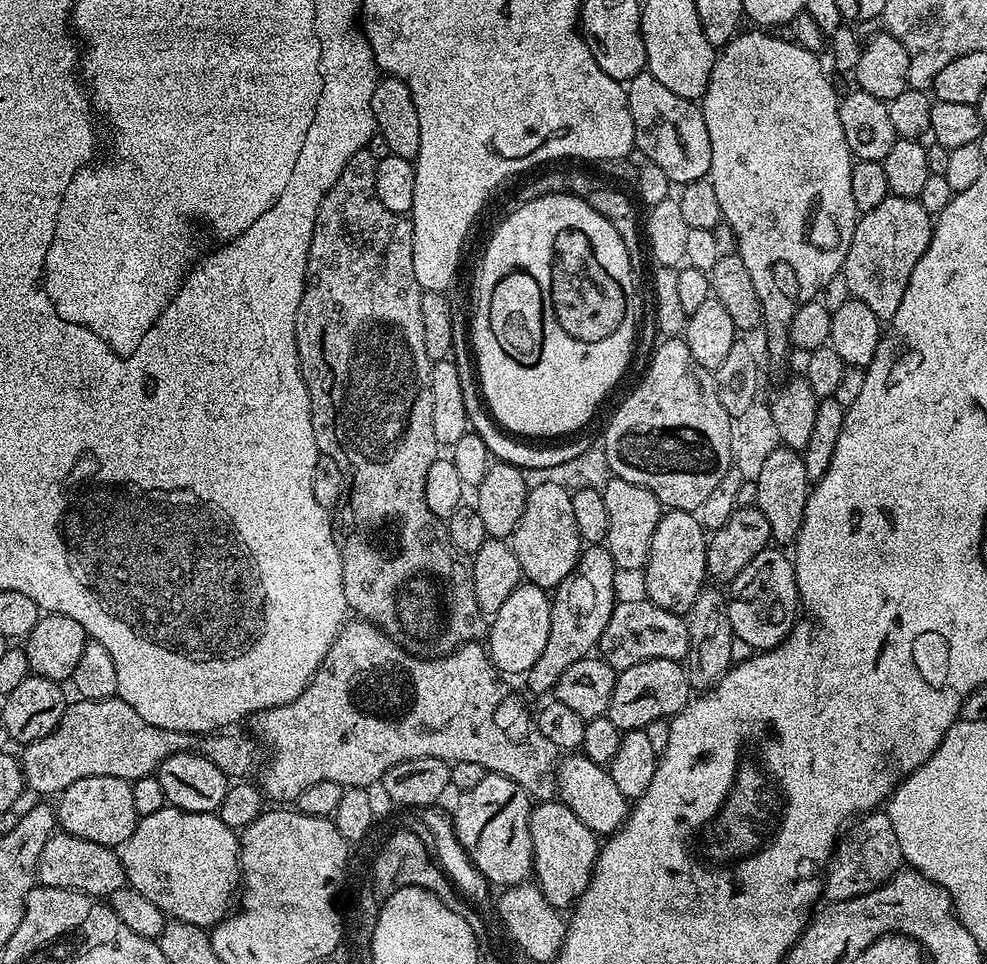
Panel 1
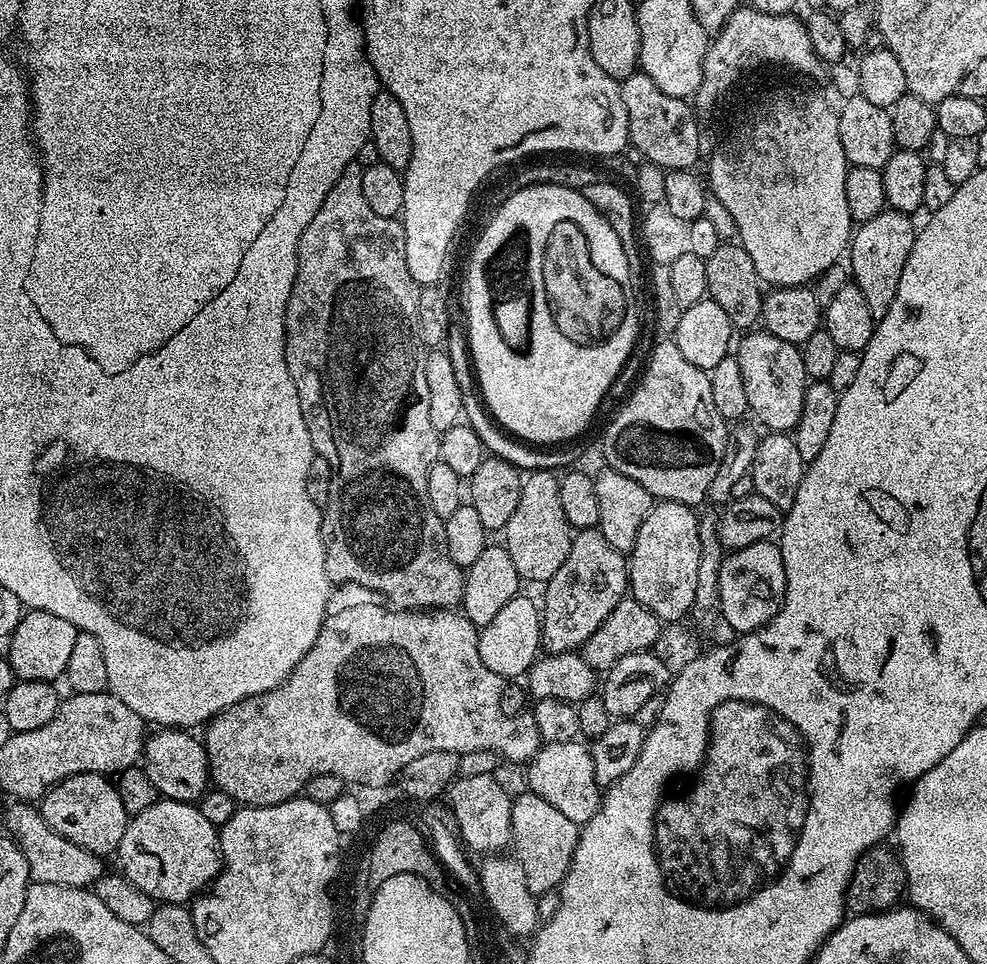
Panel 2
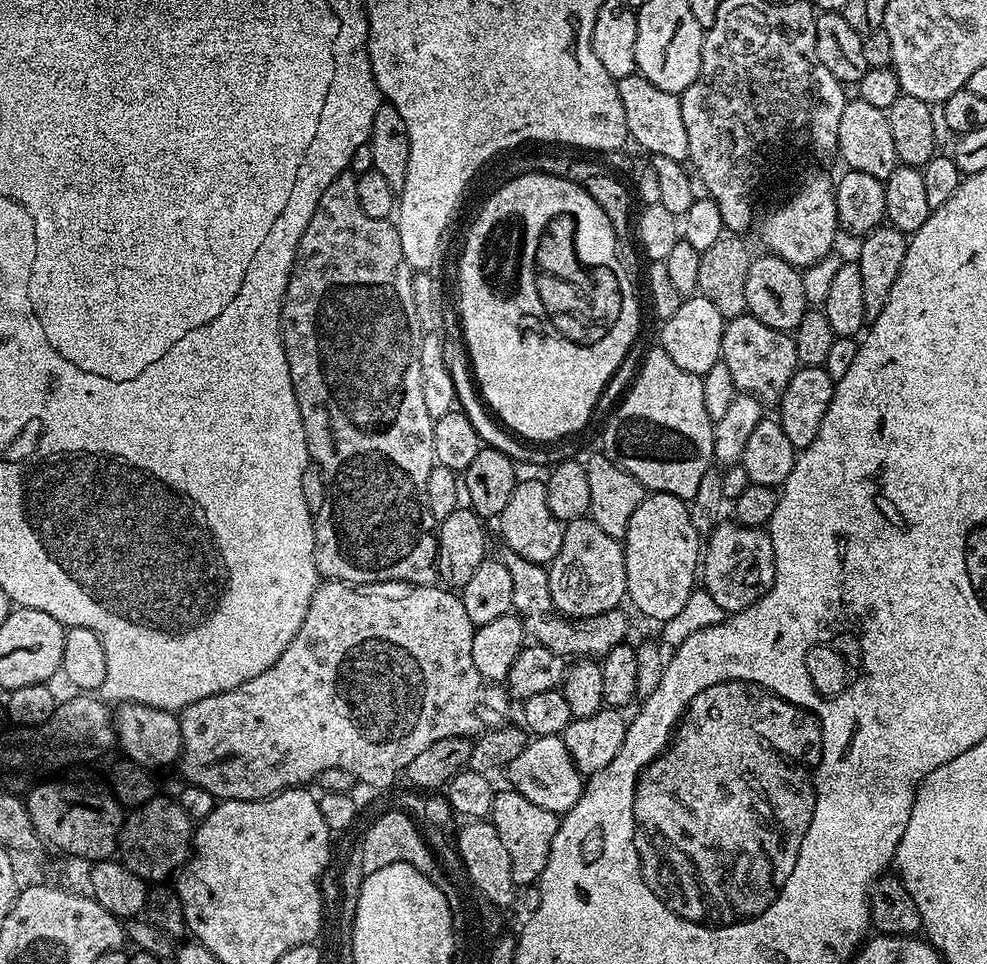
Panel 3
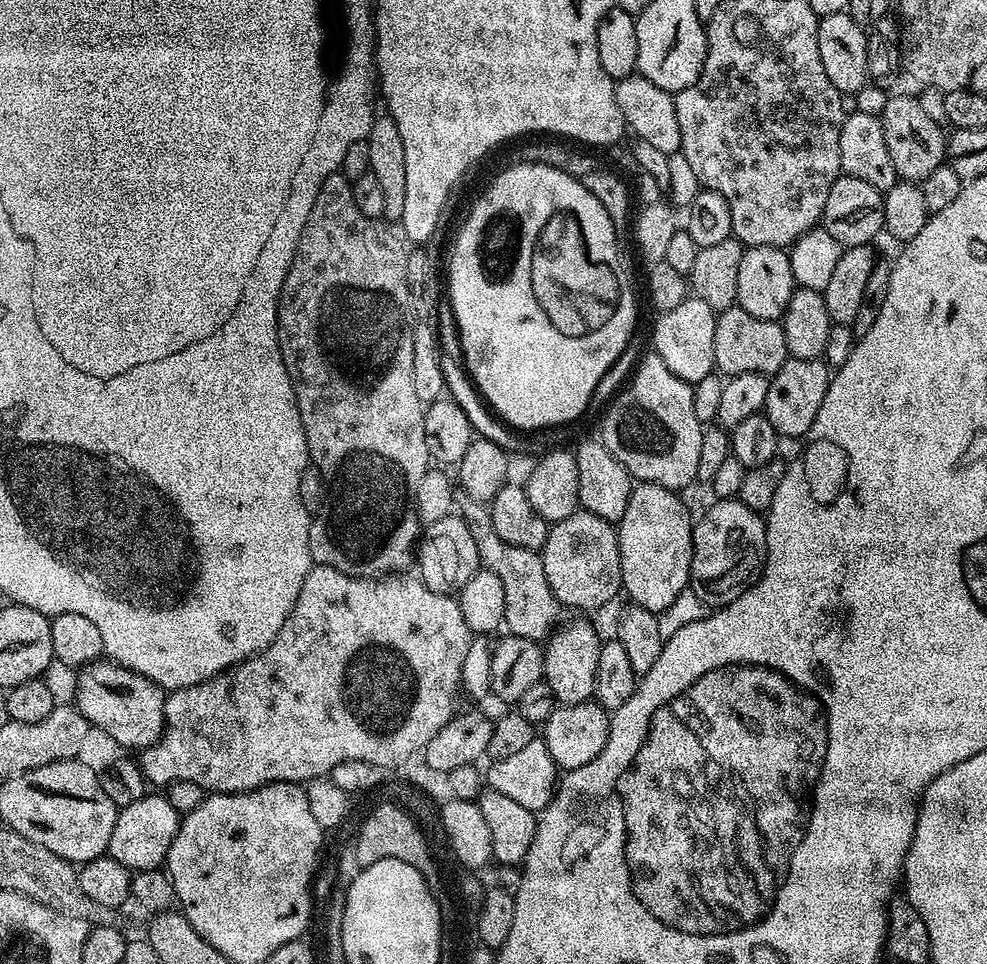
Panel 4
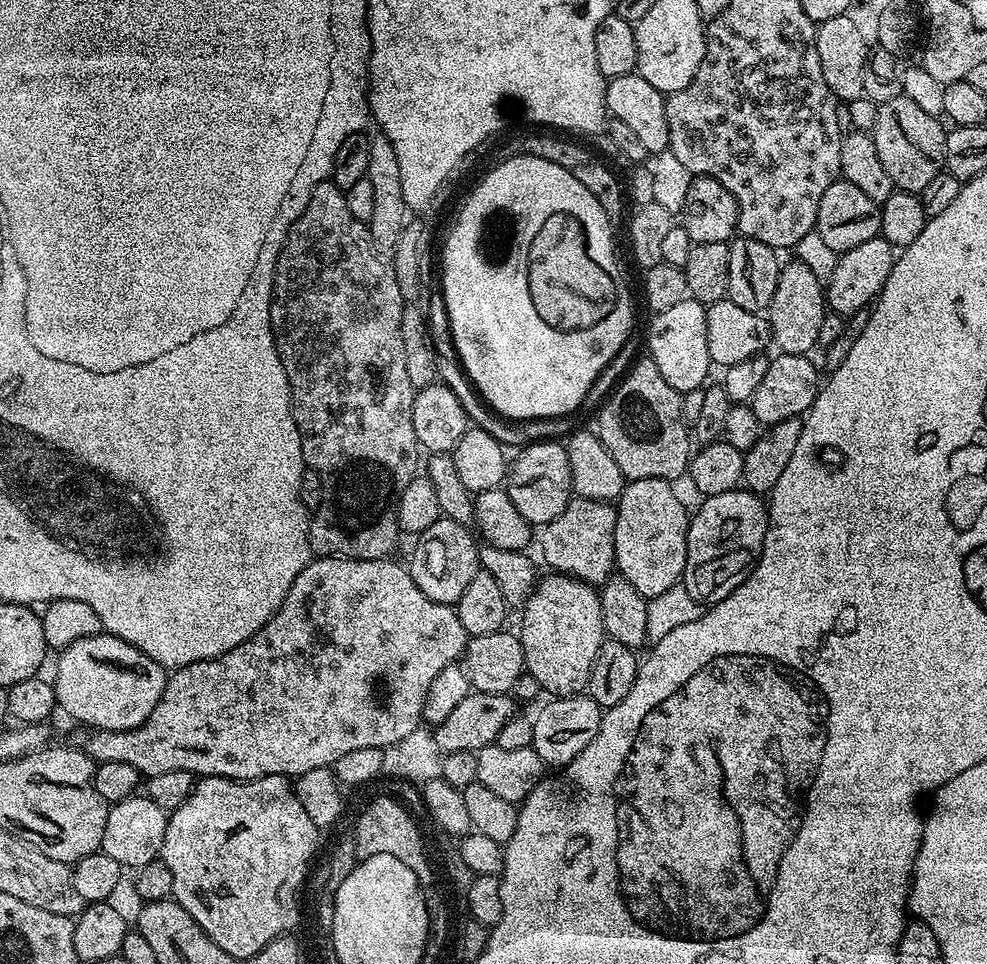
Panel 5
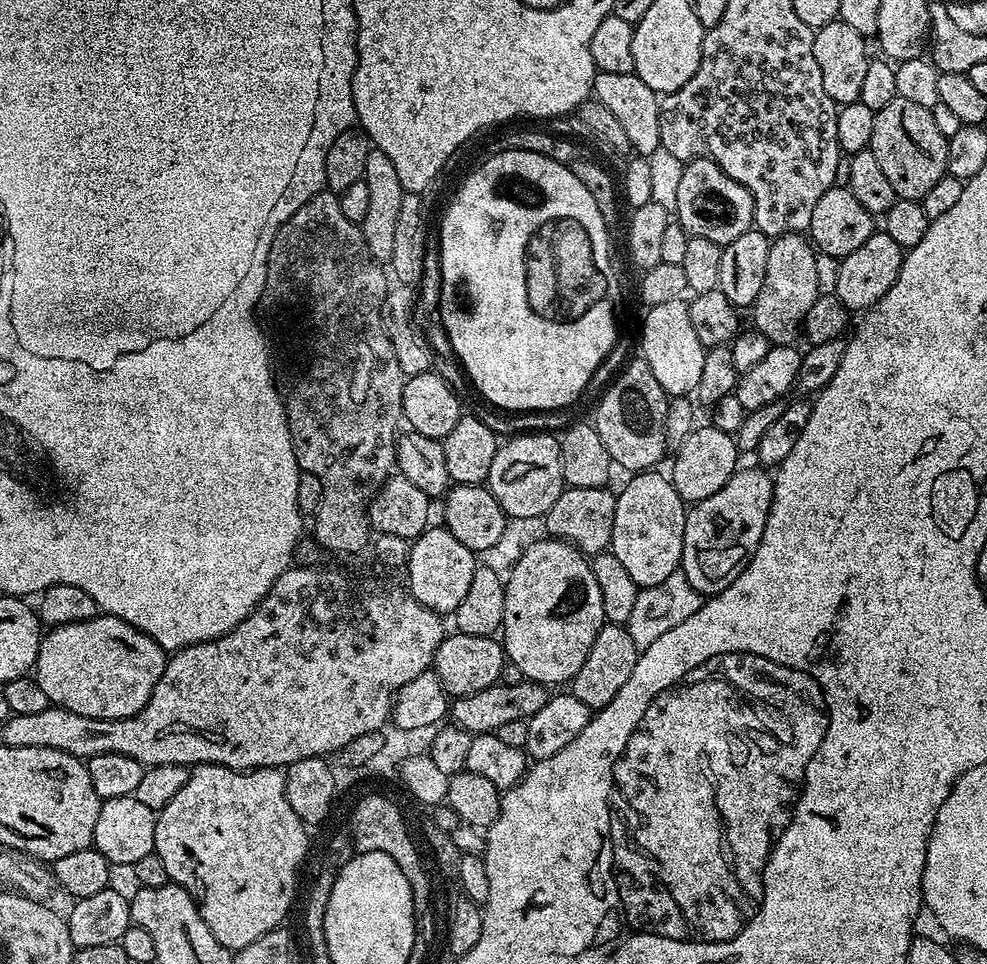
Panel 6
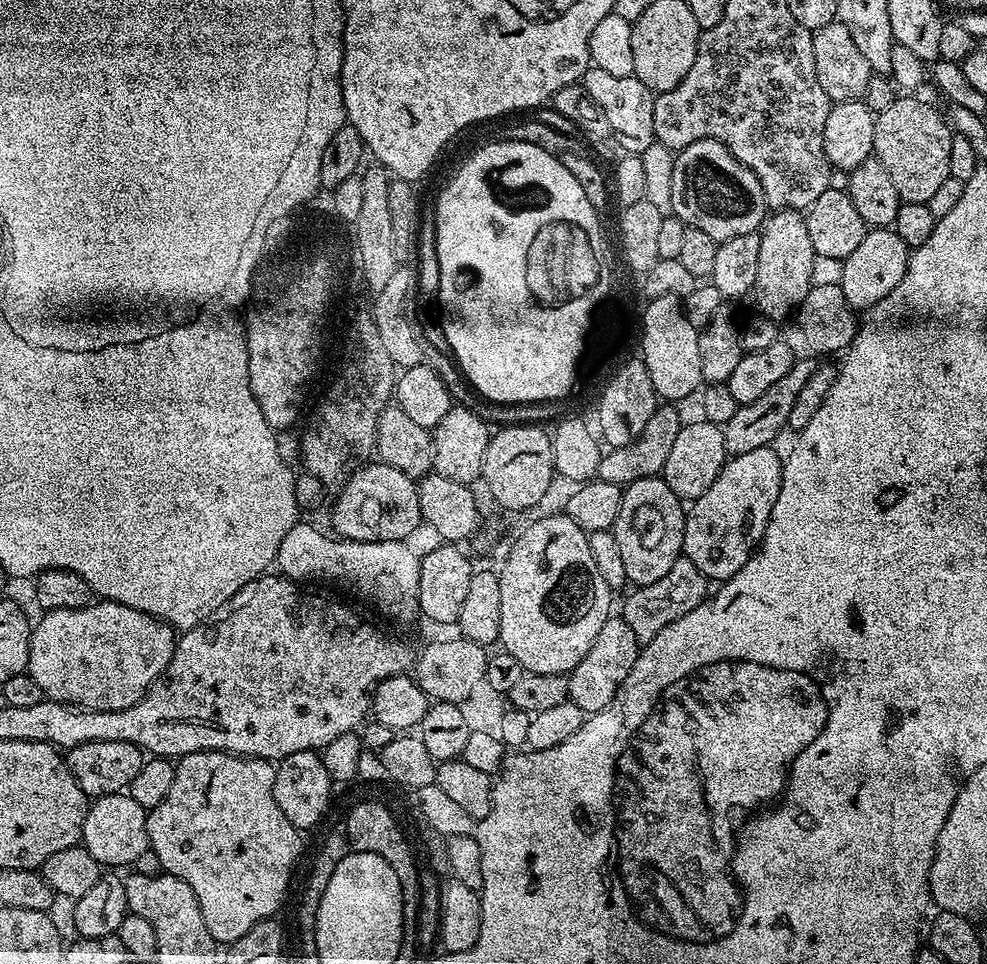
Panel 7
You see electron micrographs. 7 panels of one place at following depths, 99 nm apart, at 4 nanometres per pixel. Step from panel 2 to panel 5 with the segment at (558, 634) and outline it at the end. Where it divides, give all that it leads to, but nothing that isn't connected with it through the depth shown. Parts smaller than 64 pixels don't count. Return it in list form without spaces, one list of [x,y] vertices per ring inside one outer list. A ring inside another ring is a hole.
[[[573,498],[566,510],[554,518],[554,522],[543,525],[538,532],[540,552],[553,573],[573,576],[593,586],[604,584],[613,575],[616,566],[614,554],[614,526],[616,509],[607,500]]]

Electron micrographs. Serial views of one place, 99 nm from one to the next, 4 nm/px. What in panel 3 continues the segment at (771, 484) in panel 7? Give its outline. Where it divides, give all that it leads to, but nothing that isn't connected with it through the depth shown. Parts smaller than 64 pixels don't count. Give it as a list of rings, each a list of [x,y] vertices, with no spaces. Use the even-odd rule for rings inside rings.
[[[721,522],[707,537],[702,552],[702,588],[726,614],[740,612],[762,599],[770,590],[775,573],[774,546],[764,528]]]

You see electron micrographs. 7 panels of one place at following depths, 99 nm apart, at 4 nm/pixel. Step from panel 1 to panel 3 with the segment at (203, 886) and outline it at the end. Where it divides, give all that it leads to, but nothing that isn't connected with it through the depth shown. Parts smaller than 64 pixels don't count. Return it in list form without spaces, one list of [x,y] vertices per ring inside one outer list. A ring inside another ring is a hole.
[[[153,798],[147,804],[141,804],[131,813],[132,817],[129,820],[127,817],[123,821],[118,841],[118,852],[122,857],[122,863],[146,882],[167,881],[164,879],[172,871],[173,875],[177,869],[187,864],[192,850],[194,822],[175,799],[160,799]]]

